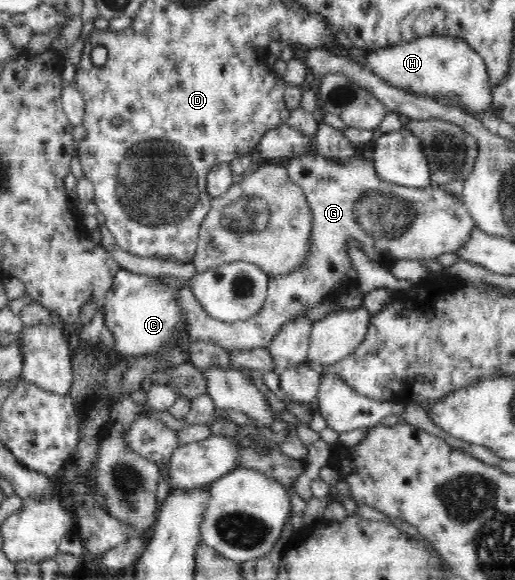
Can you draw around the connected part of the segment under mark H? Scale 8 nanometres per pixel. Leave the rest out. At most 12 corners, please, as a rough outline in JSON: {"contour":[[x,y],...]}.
{"contour":[[421,36],[363,60],[403,92],[495,115],[486,64],[461,38]]}

